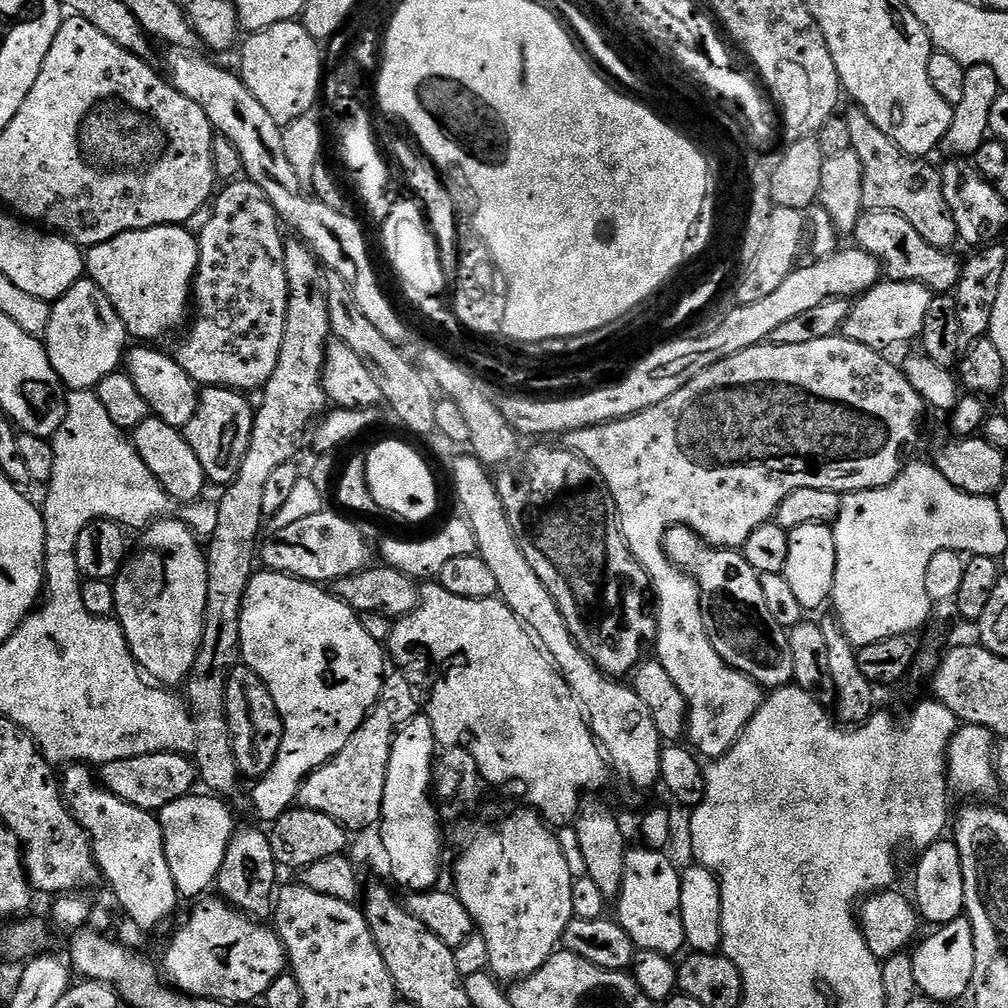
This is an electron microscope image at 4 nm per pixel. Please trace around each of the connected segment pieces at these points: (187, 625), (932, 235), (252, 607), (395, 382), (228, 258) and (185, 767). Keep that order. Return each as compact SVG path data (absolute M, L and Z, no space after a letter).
M161 518L143 529L140 549L129 555L120 575L114 581L115 619L126 634L132 656L141 669L157 685L183 685L192 673L202 642L206 586L208 585L208 557L201 541L178 518Z
M858 106L849 107L849 112L843 113L846 127L850 130L852 151L858 154L858 162L862 162L862 198L865 209L874 212L893 212L902 214L922 238L935 248L951 249L952 243L957 243L958 237L954 226L954 214L946 206L946 194L942 190L940 168L928 163L927 159L907 156L906 153Z
M260 570L246 586L242 602L240 655L243 667L254 670L254 674L266 682L266 690L270 690L270 698L274 698L274 706L278 706L284 723L282 746L274 766L251 785L252 808L257 818L271 822L297 803L306 777L330 762L330 758L350 742L354 730L362 726L368 711L376 705L386 679L386 652L370 634L366 634L366 630L362 630L357 612L332 595L327 587L281 572Z
M328 272L324 288L328 292L328 309L330 310L330 324L332 326L332 336L337 340L346 342L358 358L370 370L374 377L374 382L378 382L378 390L382 390L382 401L385 405L392 407L392 412L409 428L412 432L424 436L436 432L434 422L434 410L436 409L437 397L434 393L433 385L429 377L415 363L404 357L404 348L401 345L390 342L386 334L381 334L375 326L366 319L366 314L362 314L362 306L354 298L350 286L338 274Z
M237 178L219 189L206 226L198 234L200 257L194 281L194 315L190 327L183 333L184 341L174 349L178 366L190 374L196 385L234 388L237 392L252 394L255 388L256 391L263 389L264 384L270 382L270 374L274 374L274 366L278 366L278 354L282 354L288 305L284 261L286 236L280 233L280 228L282 221L270 198L262 194L262 186L247 178Z
M151 752L134 758L118 758L118 762L103 764L98 776L107 792L122 798L122 802L130 802L130 806L138 806L153 814L170 806L170 802L178 802L189 795L195 789L192 787L198 784L196 761L182 752Z

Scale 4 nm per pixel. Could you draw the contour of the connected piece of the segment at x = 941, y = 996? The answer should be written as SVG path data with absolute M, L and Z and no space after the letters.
M961 914L954 922L939 925L926 936L911 953L917 989L932 1000L960 1000L963 996L965 999L974 982L974 930L967 915Z

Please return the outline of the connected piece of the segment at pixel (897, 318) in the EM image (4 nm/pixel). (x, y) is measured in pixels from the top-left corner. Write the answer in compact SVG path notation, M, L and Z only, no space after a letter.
M881 279L880 283L863 293L849 309L842 334L848 340L862 342L862 346L877 350L889 350L895 344L908 344L921 335L926 310L933 297L934 293L927 284Z

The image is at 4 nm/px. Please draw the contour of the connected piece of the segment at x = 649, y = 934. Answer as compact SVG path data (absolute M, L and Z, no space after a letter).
M647 846L639 847L629 847L626 854L624 882L618 897L620 906L615 915L626 930L626 934L630 934L630 938L636 943L637 949L658 950L662 954L675 957L676 952L683 953L686 948L680 907L681 869L672 865L667 851Z

